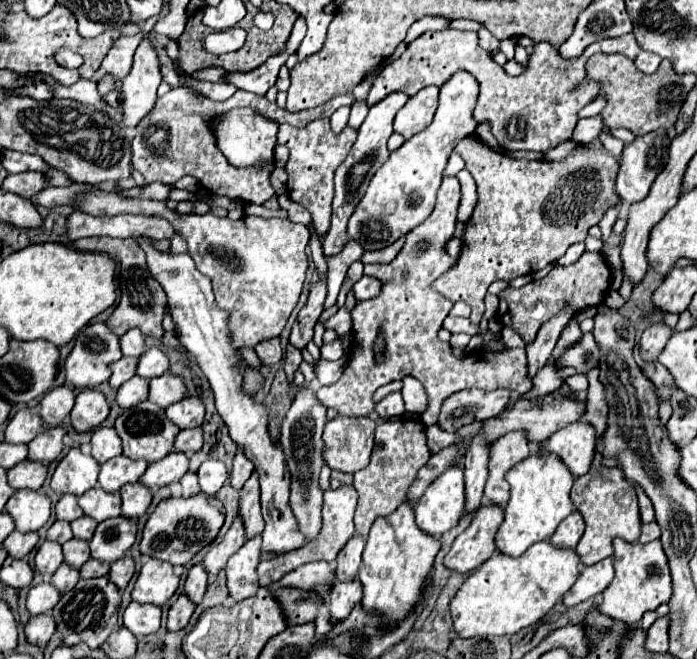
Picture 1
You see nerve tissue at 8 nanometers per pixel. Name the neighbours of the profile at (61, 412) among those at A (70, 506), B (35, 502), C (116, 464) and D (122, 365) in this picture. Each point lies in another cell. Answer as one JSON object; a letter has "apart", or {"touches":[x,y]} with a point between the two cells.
{"A":"apart","B":"apart","C":"apart","D":"apart"}

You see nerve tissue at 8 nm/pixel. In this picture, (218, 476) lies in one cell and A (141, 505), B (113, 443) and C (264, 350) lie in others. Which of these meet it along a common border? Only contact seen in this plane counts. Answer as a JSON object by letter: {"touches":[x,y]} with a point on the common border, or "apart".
{"A":"apart","B":"apart","C":"apart"}

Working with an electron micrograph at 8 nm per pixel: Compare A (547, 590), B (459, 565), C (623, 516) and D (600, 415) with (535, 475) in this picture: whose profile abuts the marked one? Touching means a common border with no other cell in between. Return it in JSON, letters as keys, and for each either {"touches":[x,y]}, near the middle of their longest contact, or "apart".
{"A":{"touches":[524,552]},"B":{"touches":[497,530]},"C":{"touches":[570,495]},"D":"apart"}

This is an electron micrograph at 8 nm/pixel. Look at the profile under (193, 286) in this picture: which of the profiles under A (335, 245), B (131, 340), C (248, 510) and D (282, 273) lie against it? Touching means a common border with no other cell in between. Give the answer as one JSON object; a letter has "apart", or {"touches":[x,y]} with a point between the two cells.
{"A":"apart","B":"apart","C":{"touches":[259,502]},"D":{"touches":[215,298]}}

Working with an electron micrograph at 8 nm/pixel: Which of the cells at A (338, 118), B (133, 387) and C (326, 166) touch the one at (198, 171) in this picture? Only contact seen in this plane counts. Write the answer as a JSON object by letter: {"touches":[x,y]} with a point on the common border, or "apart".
{"A":{"touches":[339,107]},"B":"apart","C":{"touches":[302,126]}}

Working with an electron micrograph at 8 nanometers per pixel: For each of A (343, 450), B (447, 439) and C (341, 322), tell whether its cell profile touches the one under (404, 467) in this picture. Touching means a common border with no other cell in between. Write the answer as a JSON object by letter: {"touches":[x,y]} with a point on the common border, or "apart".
{"A":{"touches":[370,452]},"B":{"touches":[426,440]},"C":"apart"}

